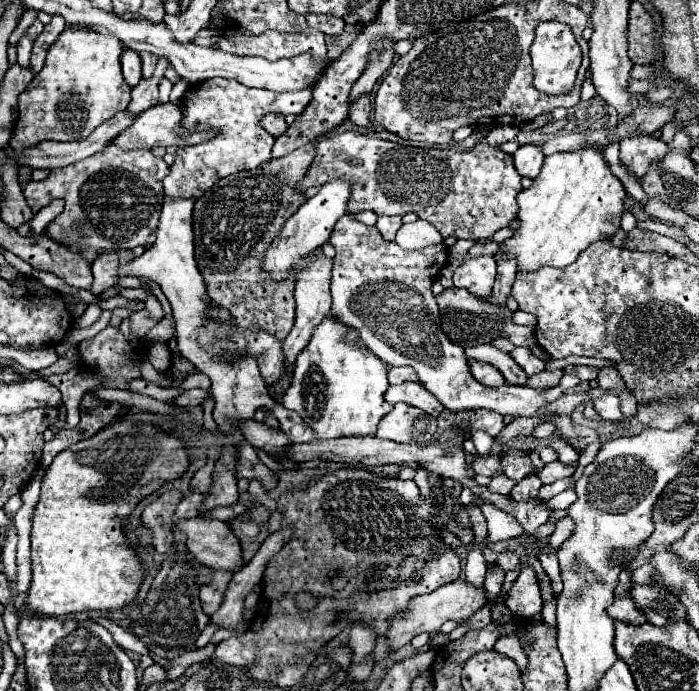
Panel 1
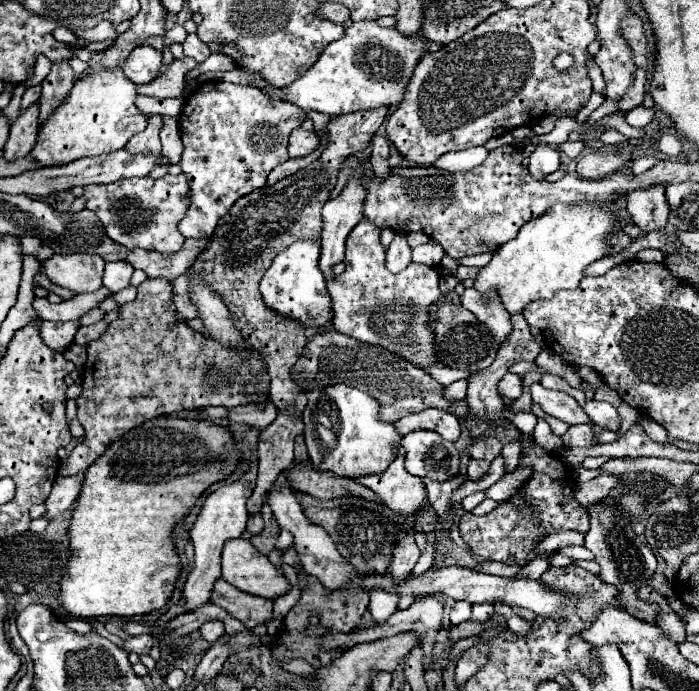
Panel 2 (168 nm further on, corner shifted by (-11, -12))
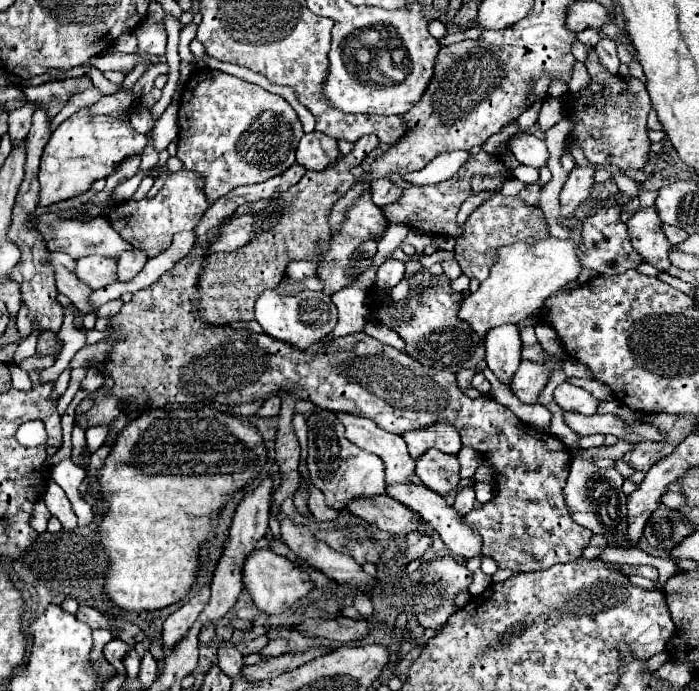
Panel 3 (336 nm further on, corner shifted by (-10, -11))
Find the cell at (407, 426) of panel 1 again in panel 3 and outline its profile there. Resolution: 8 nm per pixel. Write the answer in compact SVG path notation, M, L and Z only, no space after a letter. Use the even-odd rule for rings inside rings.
M431 449L417 459L415 473L427 489L439 495L451 493L459 485L459 479L461 479L457 457L445 455L437 449Z

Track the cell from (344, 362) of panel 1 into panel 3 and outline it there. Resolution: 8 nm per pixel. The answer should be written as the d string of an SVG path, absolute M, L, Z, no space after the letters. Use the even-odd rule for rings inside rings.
M319 409L307 417L309 425L309 457L307 467L313 485L325 495L325 503L337 511L345 511L347 503L353 497L371 497L383 495L387 489L385 483L385 465L383 461L367 451L361 451L351 441L345 439L345 427L335 417L333 411Z

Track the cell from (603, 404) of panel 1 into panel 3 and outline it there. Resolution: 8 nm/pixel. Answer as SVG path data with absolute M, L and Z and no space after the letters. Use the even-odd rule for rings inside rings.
M561 383L555 389L555 403L563 411L575 411L581 415L595 415L597 411L597 399L585 389L575 387L571 383Z

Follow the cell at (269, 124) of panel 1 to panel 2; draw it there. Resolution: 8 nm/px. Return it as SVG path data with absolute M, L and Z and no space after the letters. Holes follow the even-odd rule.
M296 128L288 140L288 152L290 152L290 156L300 158L300 156L306 156L308 152L312 152L314 148L318 148L318 144L320 144L320 140L318 140L316 132L306 132L302 128Z

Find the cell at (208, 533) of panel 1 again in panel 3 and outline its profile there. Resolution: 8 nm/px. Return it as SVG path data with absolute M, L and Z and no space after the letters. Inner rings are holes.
M271 549L253 551L247 557L247 561L243 565L243 583L249 589L249 595L253 597L255 605L267 615L277 615L277 613L289 611L301 599L305 599L309 595L309 591L315 589L313 579L303 569L299 569L287 557L275 555Z

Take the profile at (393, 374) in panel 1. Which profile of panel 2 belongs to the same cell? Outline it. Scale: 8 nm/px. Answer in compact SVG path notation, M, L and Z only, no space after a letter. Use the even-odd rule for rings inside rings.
M458 380L458 382L452 382L450 386L444 386L442 388L442 392L444 392L444 398L448 400L448 402L460 402L460 400L464 400L464 396L466 396L466 380Z

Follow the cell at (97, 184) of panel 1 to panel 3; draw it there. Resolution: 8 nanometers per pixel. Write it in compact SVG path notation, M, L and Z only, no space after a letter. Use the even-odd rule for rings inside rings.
M185 169L179 173L171 173L153 199L119 203L109 211L107 219L125 241L129 241L137 249L147 251L149 257L155 257L171 245L175 233L195 229L207 209L209 203L203 193L203 177L195 171Z

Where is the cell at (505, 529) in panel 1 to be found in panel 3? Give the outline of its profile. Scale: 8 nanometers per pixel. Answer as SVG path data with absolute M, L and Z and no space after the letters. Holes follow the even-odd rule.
M476 482L474 485L474 491L479 503L487 503L487 501L493 497L494 486L489 485L489 483Z

